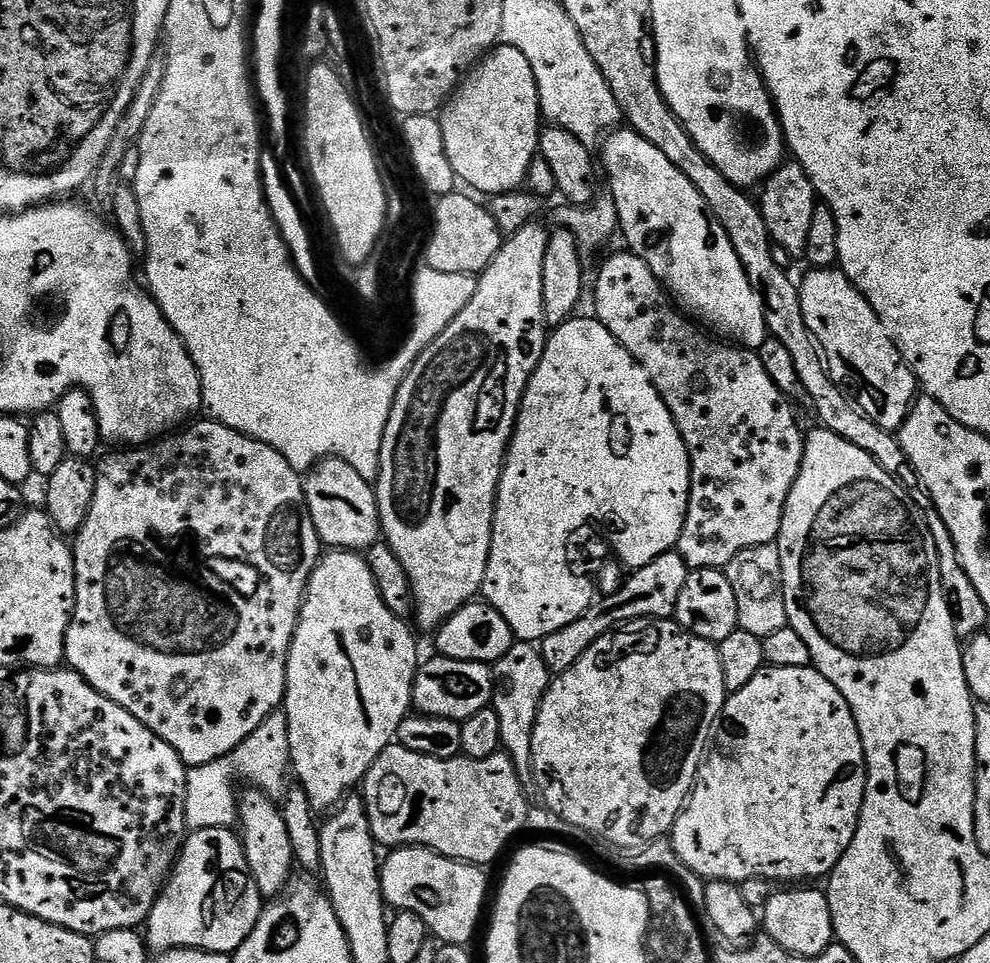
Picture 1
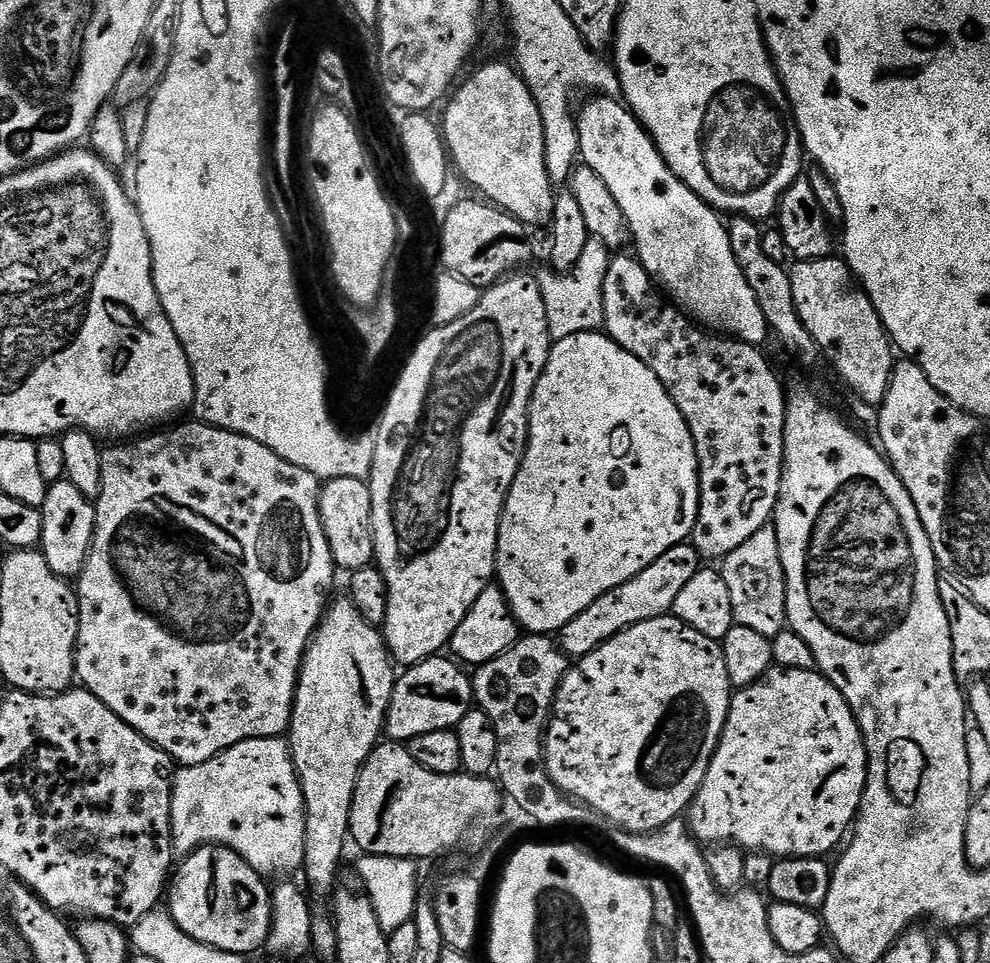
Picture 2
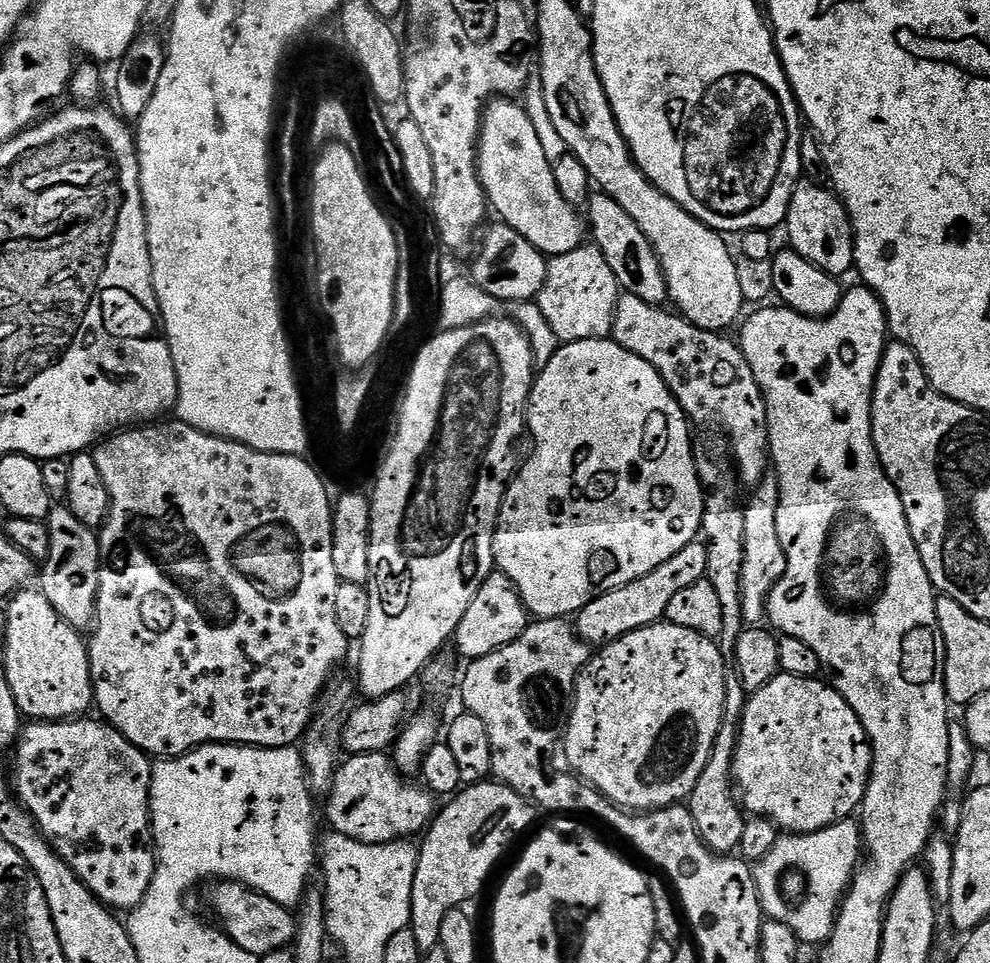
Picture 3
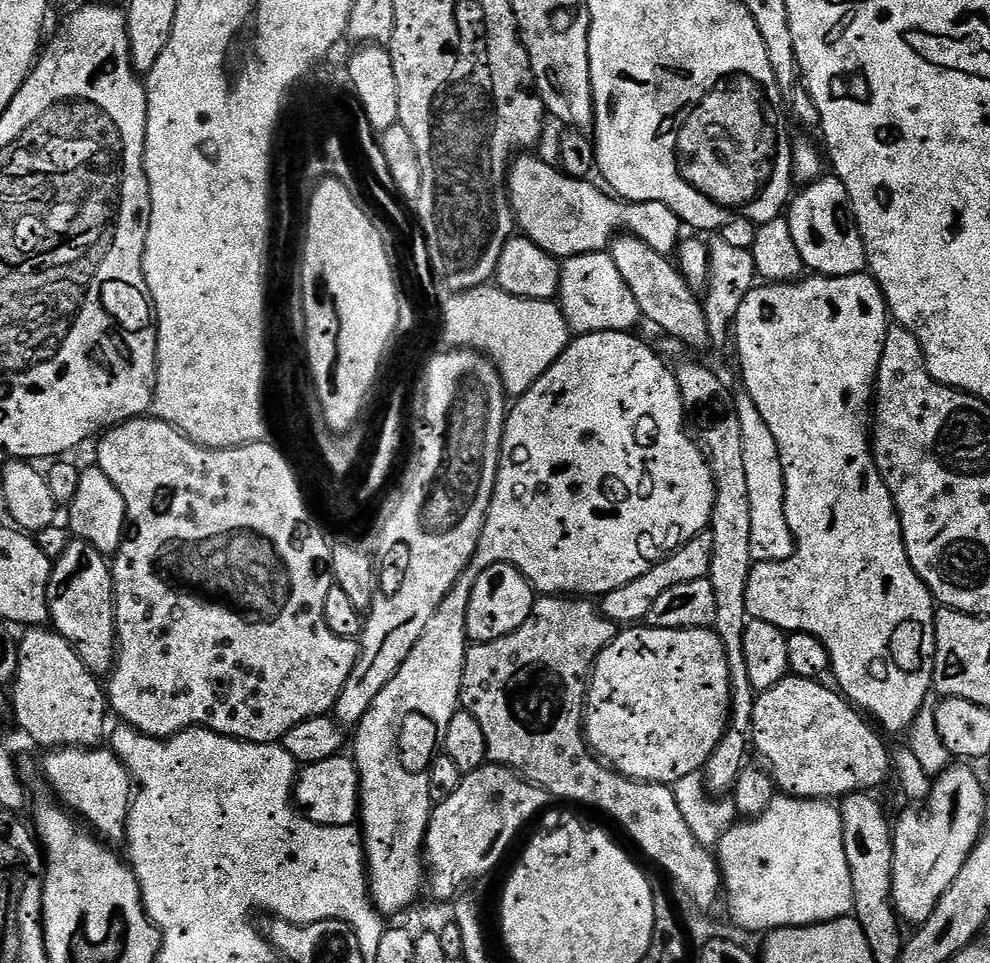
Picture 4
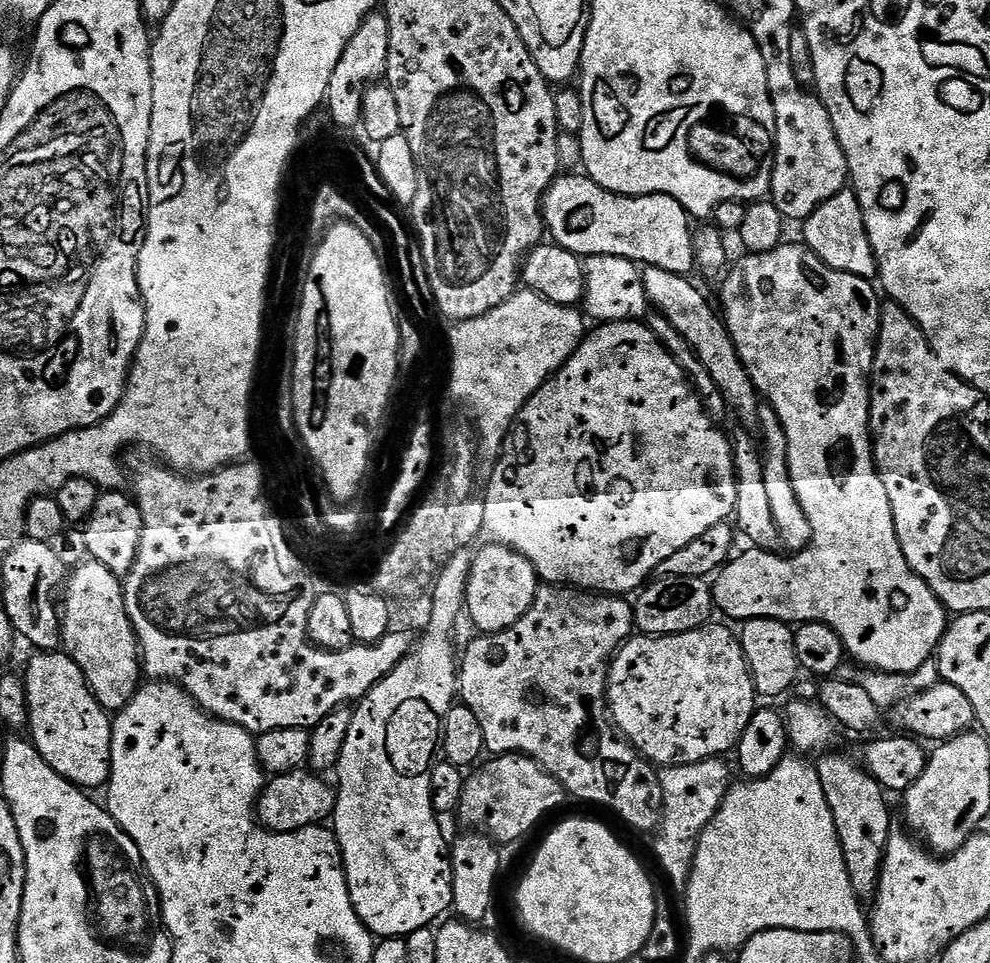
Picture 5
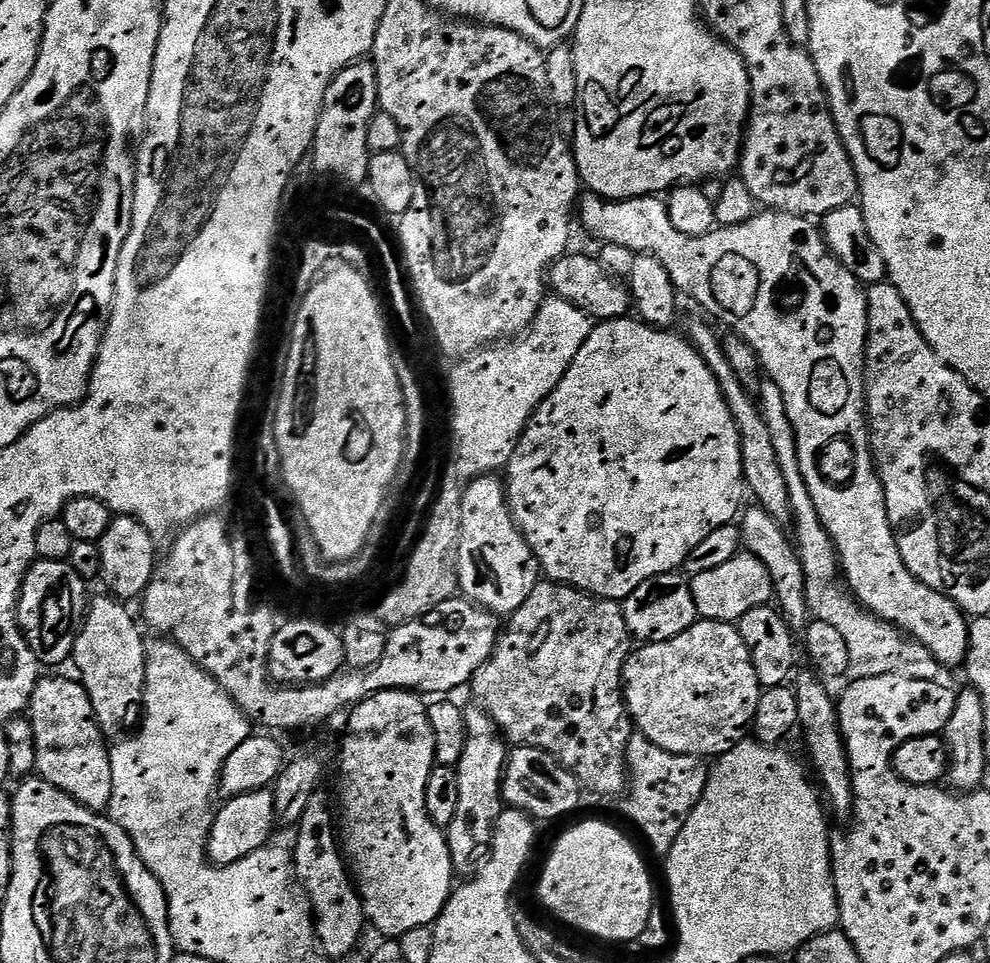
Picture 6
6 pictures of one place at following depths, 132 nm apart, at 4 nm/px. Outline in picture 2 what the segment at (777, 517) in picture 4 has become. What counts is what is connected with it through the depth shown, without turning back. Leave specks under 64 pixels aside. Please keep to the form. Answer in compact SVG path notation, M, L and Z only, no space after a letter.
M775 527L758 530L758 534L750 538L750 542L742 542L738 550L725 556L722 561L722 575L730 589L732 619L735 623L746 626L749 630L758 630L758 634L769 638L785 631L788 623L786 578Z

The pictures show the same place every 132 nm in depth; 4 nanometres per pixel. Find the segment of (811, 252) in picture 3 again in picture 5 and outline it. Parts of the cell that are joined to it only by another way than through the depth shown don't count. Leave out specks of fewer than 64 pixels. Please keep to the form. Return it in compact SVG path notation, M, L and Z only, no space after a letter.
M845 190L834 194L834 198L822 202L822 206L818 206L818 210L814 210L814 214L810 214L807 220L803 221L802 228L804 228L803 243L827 268L854 274L863 280L877 279L876 252L870 246L862 206L855 191Z

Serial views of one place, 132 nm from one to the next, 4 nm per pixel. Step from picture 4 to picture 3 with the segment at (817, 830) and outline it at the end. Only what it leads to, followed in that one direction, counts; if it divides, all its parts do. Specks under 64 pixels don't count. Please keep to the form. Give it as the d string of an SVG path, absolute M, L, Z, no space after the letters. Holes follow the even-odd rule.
M849 818L817 832L781 835L774 848L755 861L756 885L765 917L786 921L796 931L801 945L823 945L836 929L836 914L862 860L862 828L854 821ZM791 868L797 868L808 879L808 893L797 908L791 908L784 901L784 892L780 889L780 879Z

